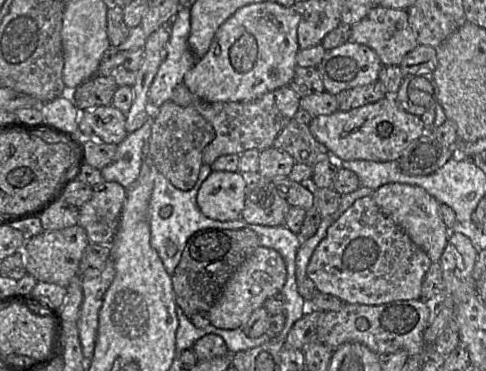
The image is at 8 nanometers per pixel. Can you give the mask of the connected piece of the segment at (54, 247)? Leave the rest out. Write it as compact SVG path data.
M79 225L54 231L43 230L40 234L26 239L21 250L27 274L32 275L38 281L67 287L78 274L79 263L89 243L85 229Z

